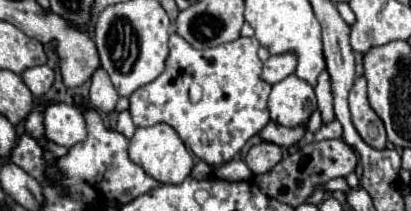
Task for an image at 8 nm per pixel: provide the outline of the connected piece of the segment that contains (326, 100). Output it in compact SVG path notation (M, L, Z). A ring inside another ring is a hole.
M322 72L318 78L318 86L316 90L316 98L318 98L318 108L322 112L322 120L330 122L334 120L334 110L332 110L332 92L330 92L330 76L328 72Z

